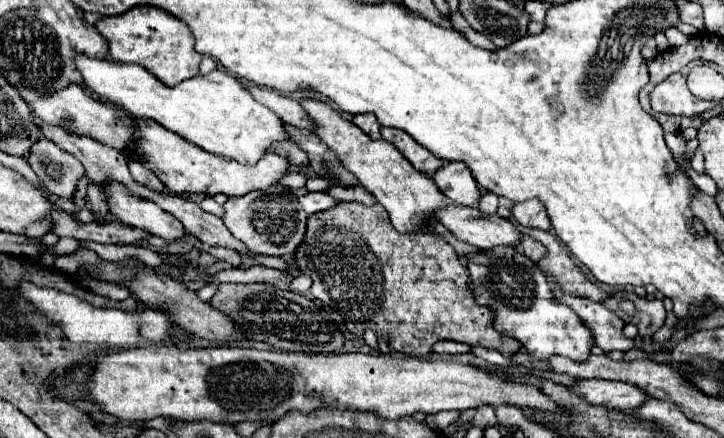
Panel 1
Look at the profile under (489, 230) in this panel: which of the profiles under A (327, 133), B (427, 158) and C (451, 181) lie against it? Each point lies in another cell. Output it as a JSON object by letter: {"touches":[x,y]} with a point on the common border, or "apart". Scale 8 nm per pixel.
{"A":{"touches":[437,209]},"B":"apart","C":{"touches":[462,204]}}

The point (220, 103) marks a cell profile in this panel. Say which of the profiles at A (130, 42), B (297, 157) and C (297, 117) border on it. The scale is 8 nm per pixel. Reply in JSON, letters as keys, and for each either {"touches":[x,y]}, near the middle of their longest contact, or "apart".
{"A":{"touches":[152,73]},"B":{"touches":[274,142]},"C":{"touches":[262,103]}}

